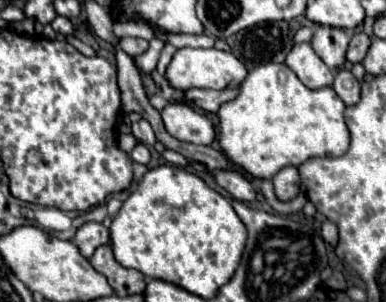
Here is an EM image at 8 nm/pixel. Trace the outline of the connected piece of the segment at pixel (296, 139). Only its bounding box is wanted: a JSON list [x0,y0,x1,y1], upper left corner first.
[218,63,348,179]

